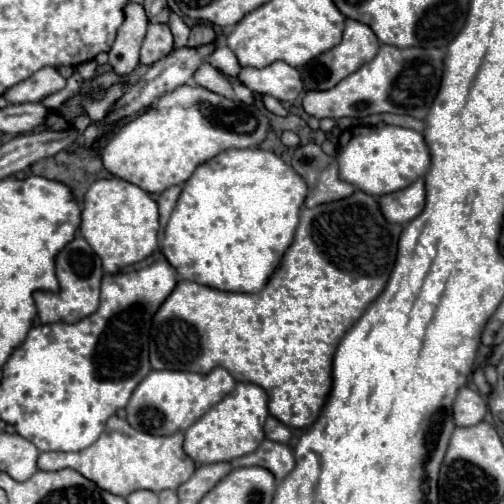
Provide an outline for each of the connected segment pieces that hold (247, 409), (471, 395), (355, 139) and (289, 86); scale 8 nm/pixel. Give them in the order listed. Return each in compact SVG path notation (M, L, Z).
M238 384L232 394L212 406L198 422L184 432L184 452L196 464L228 462L254 452L264 440L264 422L268 416L266 392L256 384Z
M468 386L460 388L456 402L454 402L454 422L456 426L474 426L482 422L486 414L486 402L482 396Z
M354 126L354 128L348 128L340 134L336 162L340 166L340 178L344 182L360 188L362 192L368 192L370 196L382 196L382 194L390 194L400 188L406 188L412 182L416 182L418 178L422 178L430 166L430 152L424 142L424 136L416 130L400 128L400 126L382 126L382 128Z
M274 62L264 68L242 68L238 80L252 92L270 94L280 102L292 102L304 90L300 72L286 62Z

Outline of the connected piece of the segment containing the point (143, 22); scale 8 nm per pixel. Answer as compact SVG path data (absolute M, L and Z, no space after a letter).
M128 2L124 6L124 22L118 28L116 40L108 52L108 60L118 74L128 74L138 64L146 28L148 28L148 18L142 4Z

